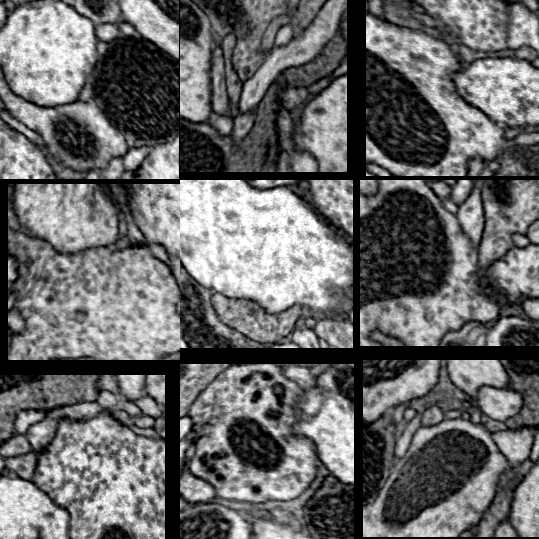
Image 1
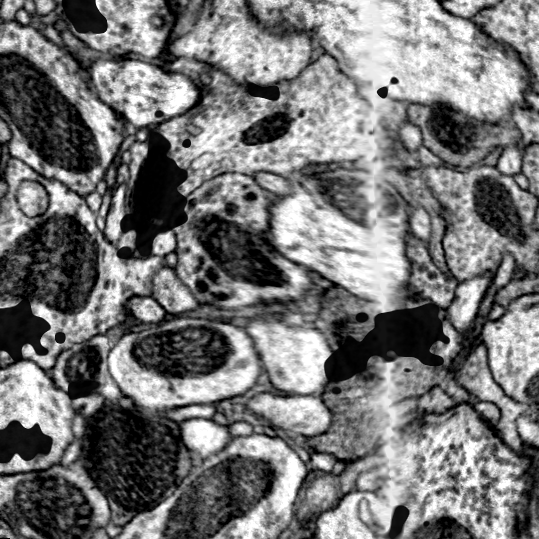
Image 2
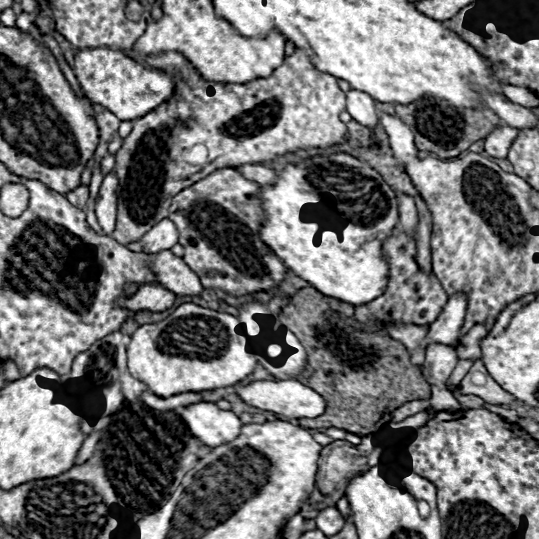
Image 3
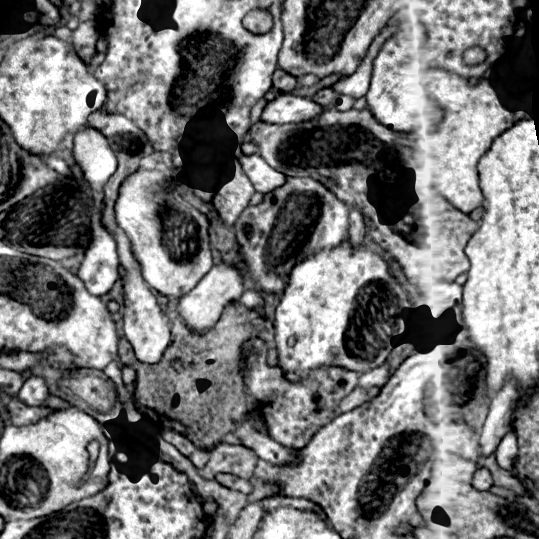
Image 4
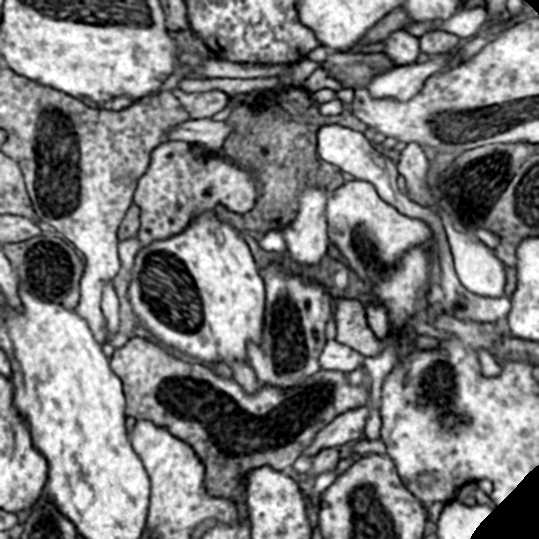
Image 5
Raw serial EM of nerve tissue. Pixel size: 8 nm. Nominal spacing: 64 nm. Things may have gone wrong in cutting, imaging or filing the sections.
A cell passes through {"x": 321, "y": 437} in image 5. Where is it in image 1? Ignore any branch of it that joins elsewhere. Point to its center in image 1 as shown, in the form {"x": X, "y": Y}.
{"x": 471, "y": 213}

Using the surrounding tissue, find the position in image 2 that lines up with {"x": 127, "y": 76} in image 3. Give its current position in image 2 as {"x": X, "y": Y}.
{"x": 144, "y": 84}

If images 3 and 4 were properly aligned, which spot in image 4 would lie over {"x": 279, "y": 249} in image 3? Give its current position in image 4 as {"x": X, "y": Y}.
{"x": 296, "y": 286}

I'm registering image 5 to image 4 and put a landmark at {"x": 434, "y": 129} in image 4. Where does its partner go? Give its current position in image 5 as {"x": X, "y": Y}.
{"x": 198, "y": 482}

